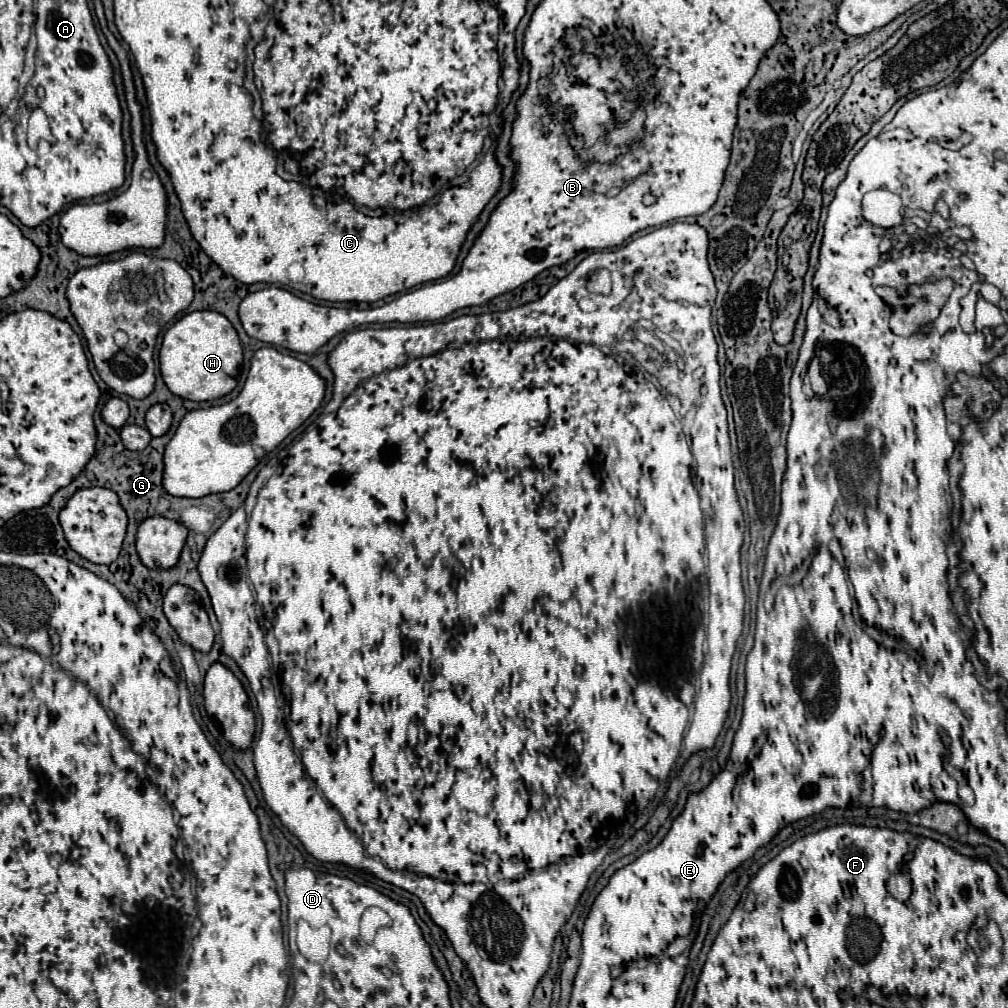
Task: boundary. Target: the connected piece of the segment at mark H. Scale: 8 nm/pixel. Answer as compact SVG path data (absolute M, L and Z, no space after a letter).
M194 311L178 319L166 333L160 347L160 373L166 387L190 401L212 401L236 387L242 365L242 345L230 321L216 311Z

